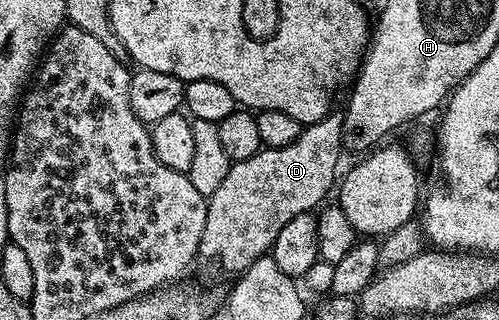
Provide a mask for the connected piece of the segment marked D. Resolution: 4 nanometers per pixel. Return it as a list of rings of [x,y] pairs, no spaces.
[[[336,108],[320,122],[305,125],[300,137],[288,146],[263,147],[261,151],[252,154],[252,158],[233,161],[223,184],[206,201],[204,234],[200,238],[197,259],[206,264],[218,264],[219,270],[232,278],[241,274],[248,266],[252,266],[256,258],[267,255],[285,223],[292,221],[297,214],[317,209],[324,202],[322,200],[326,194],[333,191],[338,178],[336,170],[344,147],[345,113]]]

